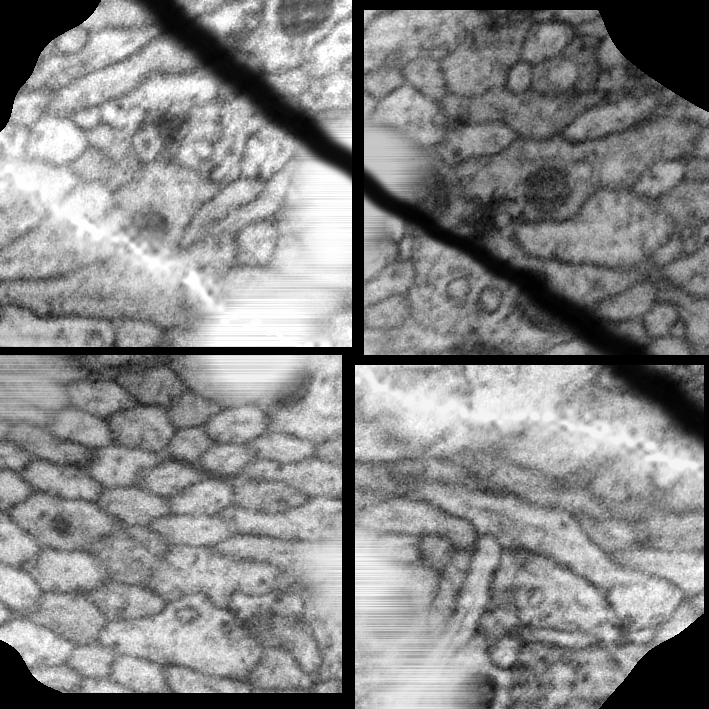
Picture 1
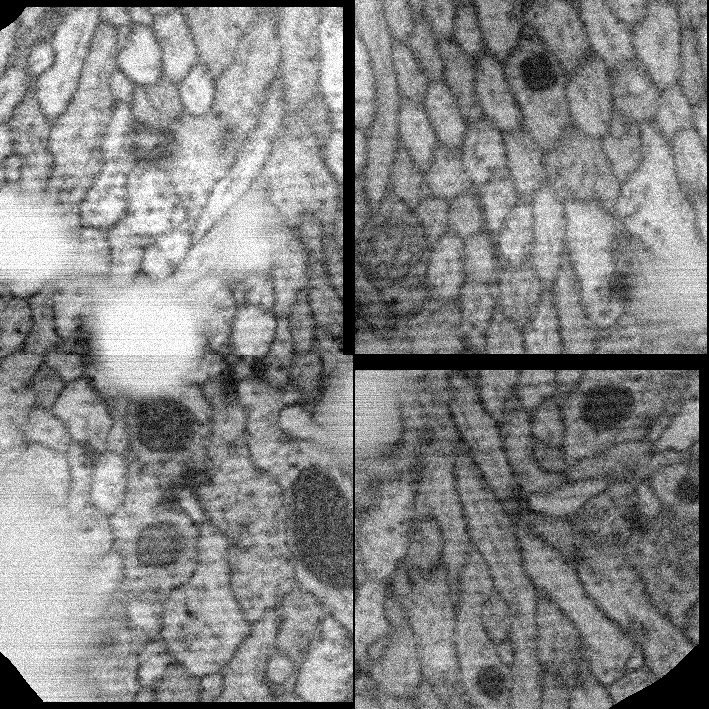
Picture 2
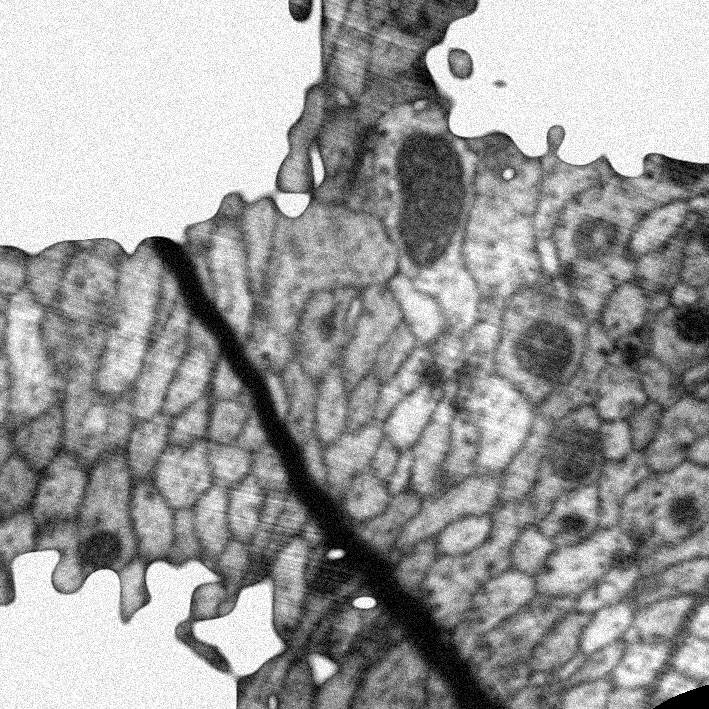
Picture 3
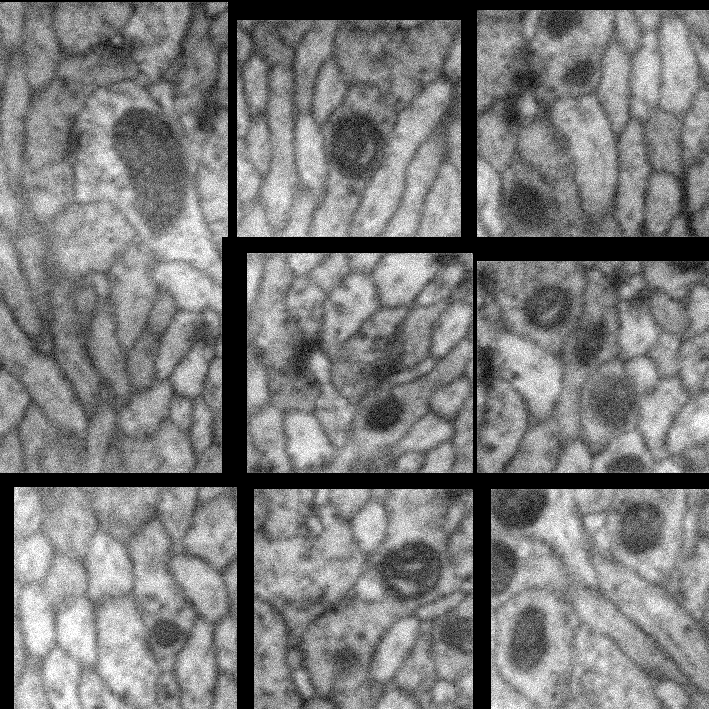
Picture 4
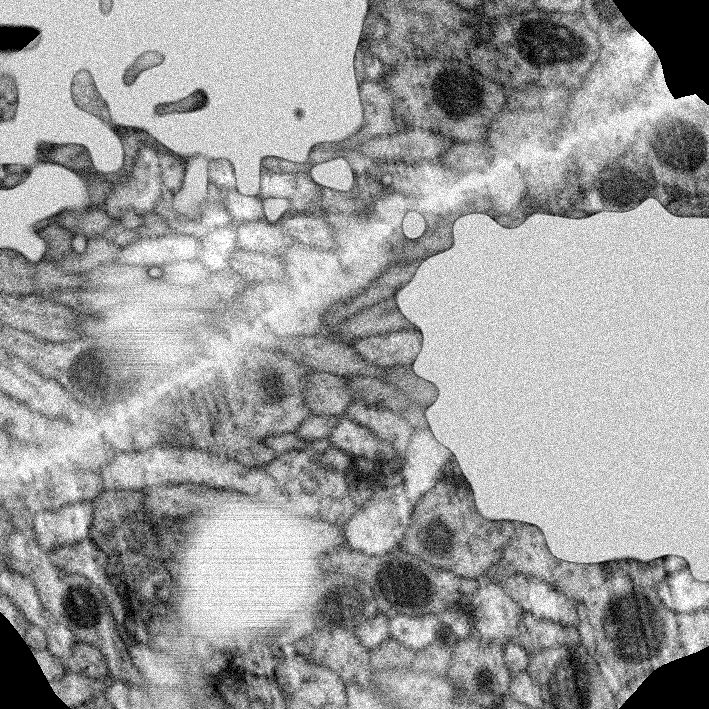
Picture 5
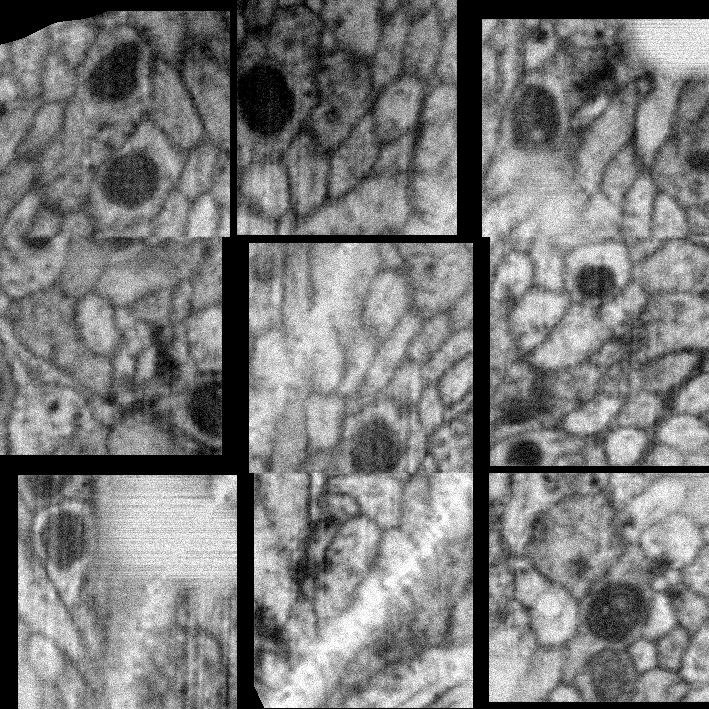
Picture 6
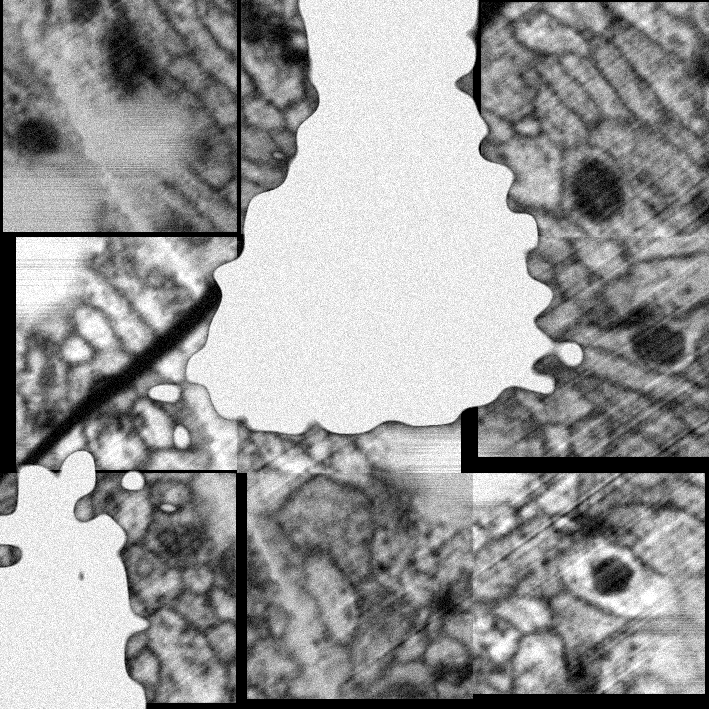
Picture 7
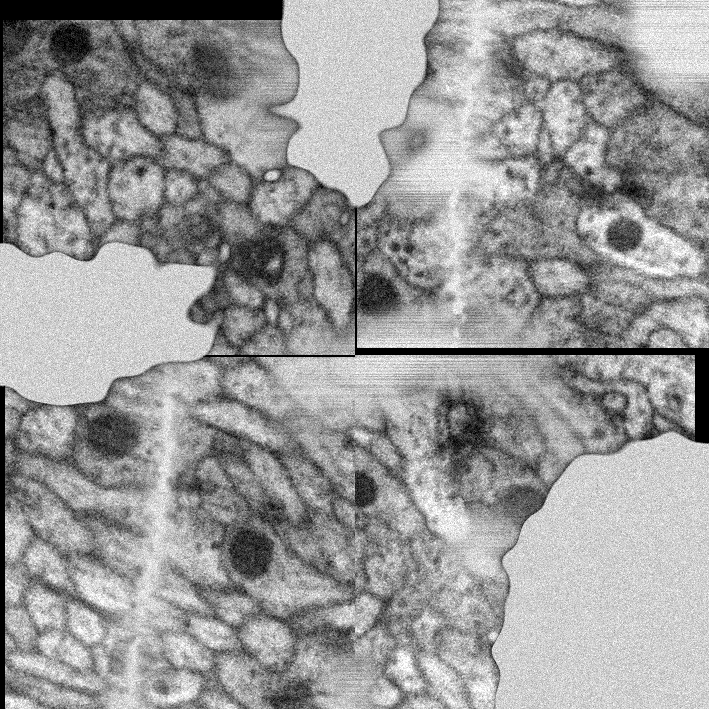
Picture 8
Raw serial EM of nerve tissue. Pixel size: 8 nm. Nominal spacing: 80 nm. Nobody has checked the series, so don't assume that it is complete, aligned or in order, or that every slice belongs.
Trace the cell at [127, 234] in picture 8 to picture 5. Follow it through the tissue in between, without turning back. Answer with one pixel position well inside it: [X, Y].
[316, 695]

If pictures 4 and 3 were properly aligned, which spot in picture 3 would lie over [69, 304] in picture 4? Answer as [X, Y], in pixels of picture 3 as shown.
[315, 310]

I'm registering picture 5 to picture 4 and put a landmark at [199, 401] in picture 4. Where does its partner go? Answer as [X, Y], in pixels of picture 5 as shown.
[318, 445]

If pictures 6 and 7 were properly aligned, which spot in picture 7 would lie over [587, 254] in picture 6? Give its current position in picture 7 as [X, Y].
[140, 503]

